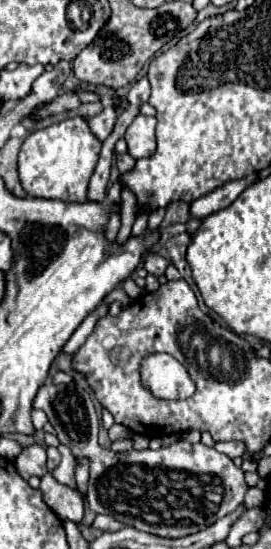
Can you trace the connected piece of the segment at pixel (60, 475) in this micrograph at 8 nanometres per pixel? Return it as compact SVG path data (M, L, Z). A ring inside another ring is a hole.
M59 446L59 452L61 452L61 462L55 470L53 470L53 478L61 484L65 484L70 488L76 488L75 482L75 456L71 454L71 450L67 446Z

